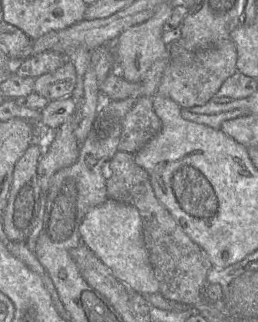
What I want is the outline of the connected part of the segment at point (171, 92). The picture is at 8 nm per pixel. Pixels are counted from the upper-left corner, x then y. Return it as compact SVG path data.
M229 39L214 47L190 51L173 42L168 47L168 64L156 93L175 101L181 108L191 108L209 102L224 81L237 72L237 53Z

